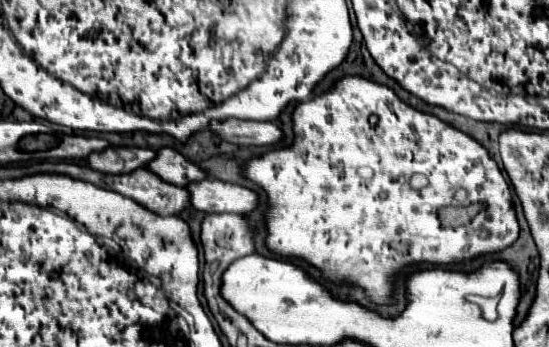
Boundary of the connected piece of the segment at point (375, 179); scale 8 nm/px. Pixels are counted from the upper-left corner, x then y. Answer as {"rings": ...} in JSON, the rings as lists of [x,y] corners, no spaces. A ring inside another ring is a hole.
{"rings":[[[345,77],[341,79],[329,93],[311,97],[303,103],[297,105],[295,113],[293,113],[293,131],[295,131],[295,143],[291,147],[285,149],[275,149],[269,151],[265,155],[261,155],[259,159],[253,159],[245,165],[245,175],[255,181],[257,185],[261,185],[269,197],[269,211],[267,211],[267,229],[269,229],[269,237],[267,237],[267,247],[283,257],[301,257],[305,261],[309,261],[311,265],[319,267],[331,281],[341,283],[341,281],[353,281],[357,285],[361,285],[369,299],[377,305],[387,305],[391,303],[391,289],[393,289],[393,277],[409,263],[437,263],[437,265],[449,265],[449,263],[459,263],[477,255],[485,255],[485,253],[495,253],[495,251],[503,251],[505,247],[509,247],[517,237],[519,237],[519,223],[515,219],[515,209],[511,203],[511,191],[509,185],[505,181],[505,177],[501,175],[497,163],[489,157],[487,149],[481,147],[475,139],[471,139],[469,135],[461,133],[459,129],[449,127],[447,123],[439,121],[433,115],[427,113],[419,113],[417,109],[409,107],[407,103],[403,103],[391,89],[383,87],[383,85],[375,85],[367,79],[361,77]],[[371,119],[377,119],[375,123],[371,123]],[[411,175],[425,175],[427,177],[427,185],[419,191],[413,191],[409,187],[409,179]],[[445,207],[469,207],[473,209],[473,217],[471,221],[467,221],[461,227],[455,229],[447,229],[441,223],[439,211]]]}

